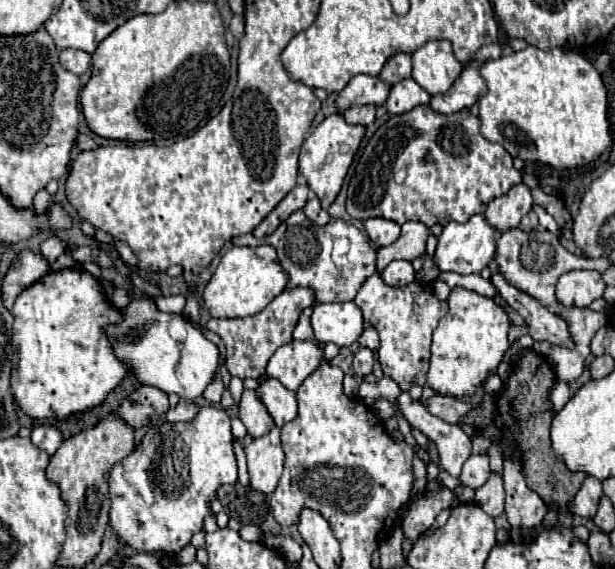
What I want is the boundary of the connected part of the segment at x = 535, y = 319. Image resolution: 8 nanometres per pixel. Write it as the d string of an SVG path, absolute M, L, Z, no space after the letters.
M494 272L490 282L494 284L494 288L498 290L498 294L504 298L504 302L508 306L512 306L526 322L528 322L528 330L534 342L550 342L554 346L572 346L572 338L568 334L568 324L558 318L556 314L548 312L536 298L528 296L526 292L518 290L516 286L512 286L502 272Z

